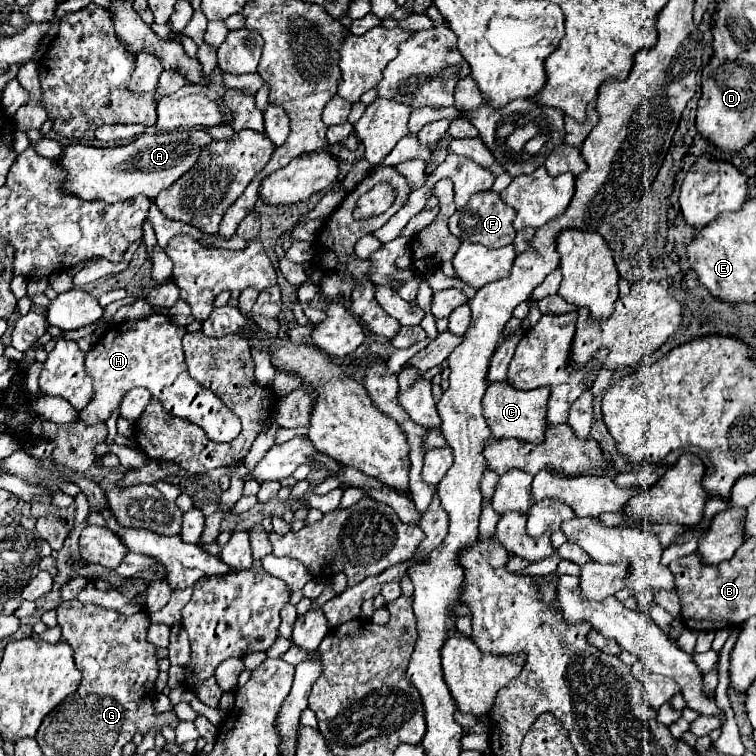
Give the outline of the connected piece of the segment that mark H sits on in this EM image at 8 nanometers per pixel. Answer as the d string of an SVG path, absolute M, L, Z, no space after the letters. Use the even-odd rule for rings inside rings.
M153 313L141 321L125 321L111 323L93 349L85 355L87 373L93 379L93 399L85 409L81 409L81 419L87 425L95 425L105 421L119 405L127 391L135 387L145 387L157 399L167 413L189 419L203 427L203 431L213 441L231 441L241 431L241 423L231 409L213 395L213 391L201 387L195 379L191 379L181 339L185 335L185 327L175 325L167 315Z

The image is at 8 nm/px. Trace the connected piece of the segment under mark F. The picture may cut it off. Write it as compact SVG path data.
M485 191L485 193L473 195L463 211L455 211L451 215L449 229L461 241L481 243L481 245L485 245L489 249L499 249L499 247L505 247L505 245L513 243L513 239L515 239L515 233L517 233L515 227L513 227L515 215L517 213L513 209L509 209L495 191Z

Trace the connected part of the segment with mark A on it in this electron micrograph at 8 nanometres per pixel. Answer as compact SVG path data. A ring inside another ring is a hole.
M175 129L167 133L141 135L139 139L119 147L91 147L81 143L65 145L65 155L59 163L67 169L65 191L79 195L81 199L101 199L105 203L117 203L135 195L157 197L161 189L169 189L181 175L195 167L203 147L213 137L203 129Z

